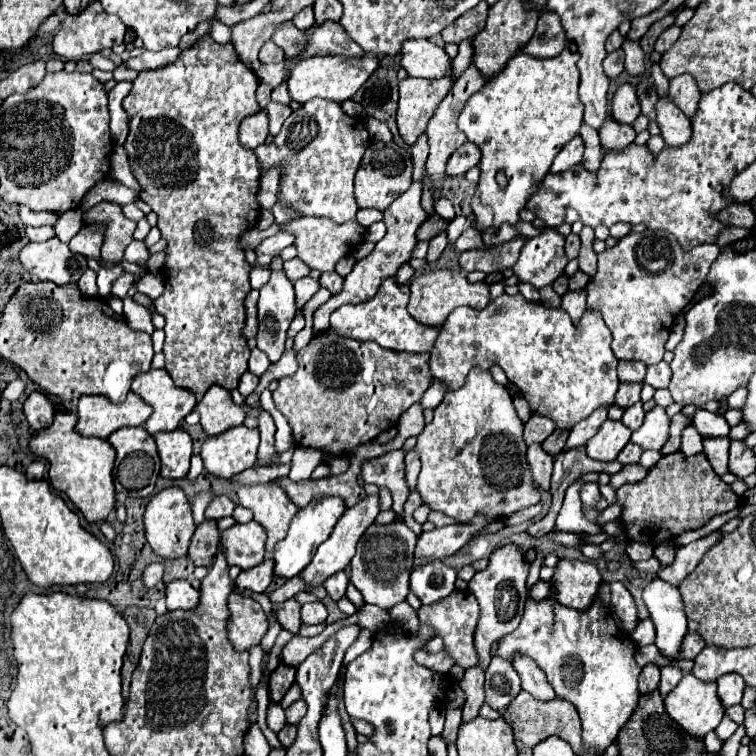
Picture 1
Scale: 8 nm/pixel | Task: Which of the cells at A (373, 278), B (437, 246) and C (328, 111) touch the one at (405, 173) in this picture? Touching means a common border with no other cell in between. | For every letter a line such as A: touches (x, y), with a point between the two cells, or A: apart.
A: touches (399, 195)
B: apart
C: touches (354, 176)

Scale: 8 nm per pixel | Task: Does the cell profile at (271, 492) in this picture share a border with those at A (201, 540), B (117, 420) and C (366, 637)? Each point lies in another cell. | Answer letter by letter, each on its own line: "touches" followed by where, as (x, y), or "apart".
A: apart
B: apart
C: apart

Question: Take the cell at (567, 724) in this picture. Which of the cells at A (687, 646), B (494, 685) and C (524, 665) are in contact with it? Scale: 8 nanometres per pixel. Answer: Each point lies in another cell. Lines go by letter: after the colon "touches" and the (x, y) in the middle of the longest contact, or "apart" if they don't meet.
A: apart
B: touches (511, 701)
C: touches (535, 697)

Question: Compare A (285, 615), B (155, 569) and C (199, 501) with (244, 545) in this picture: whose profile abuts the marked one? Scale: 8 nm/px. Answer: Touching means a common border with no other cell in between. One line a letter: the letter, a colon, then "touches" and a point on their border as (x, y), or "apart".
A: apart
B: apart
C: apart

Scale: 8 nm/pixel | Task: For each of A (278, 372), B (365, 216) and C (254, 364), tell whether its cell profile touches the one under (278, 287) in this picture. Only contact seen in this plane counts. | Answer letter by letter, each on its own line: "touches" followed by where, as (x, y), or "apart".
A: touches (279, 358)
B: apart
C: touches (265, 353)

